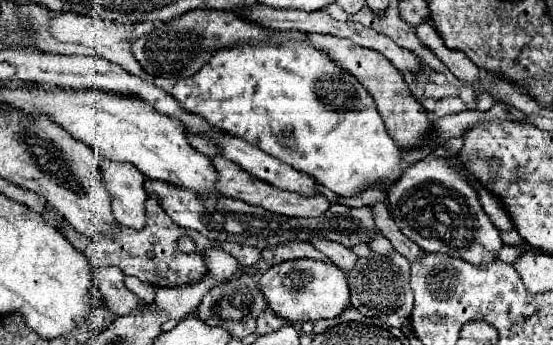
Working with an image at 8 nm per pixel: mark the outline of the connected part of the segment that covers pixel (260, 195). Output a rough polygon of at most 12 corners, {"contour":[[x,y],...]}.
{"contour":[[225,156],[211,158],[217,190],[291,218],[319,218],[331,202],[275,188]]}

